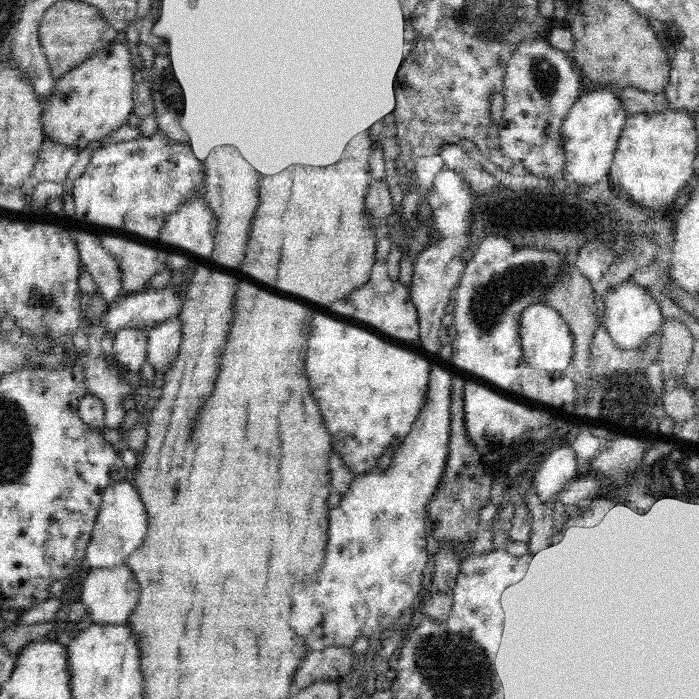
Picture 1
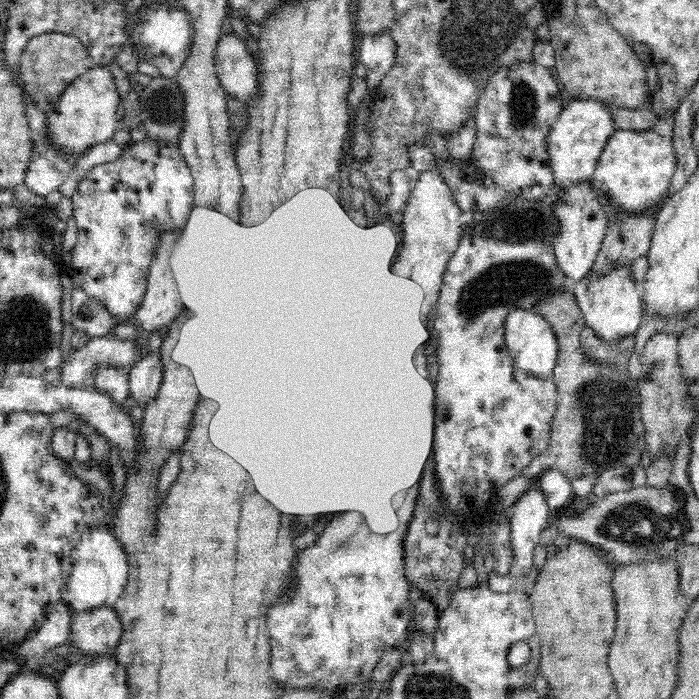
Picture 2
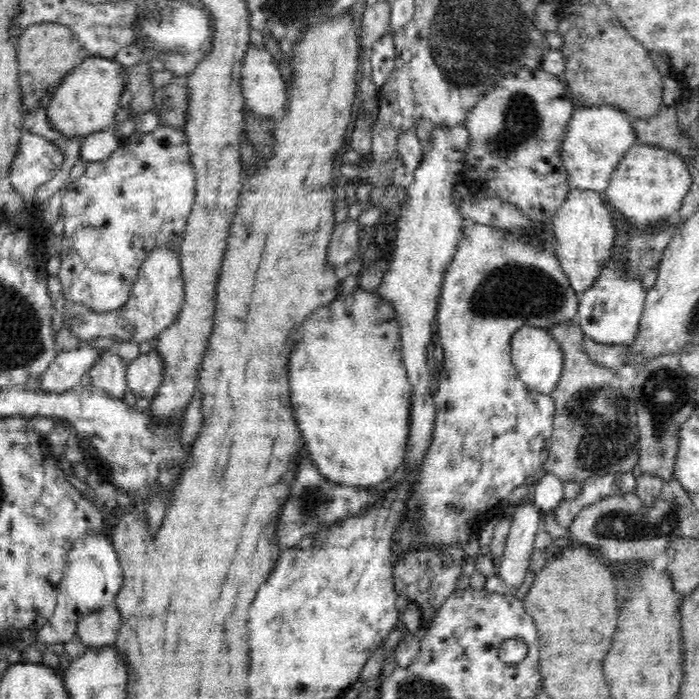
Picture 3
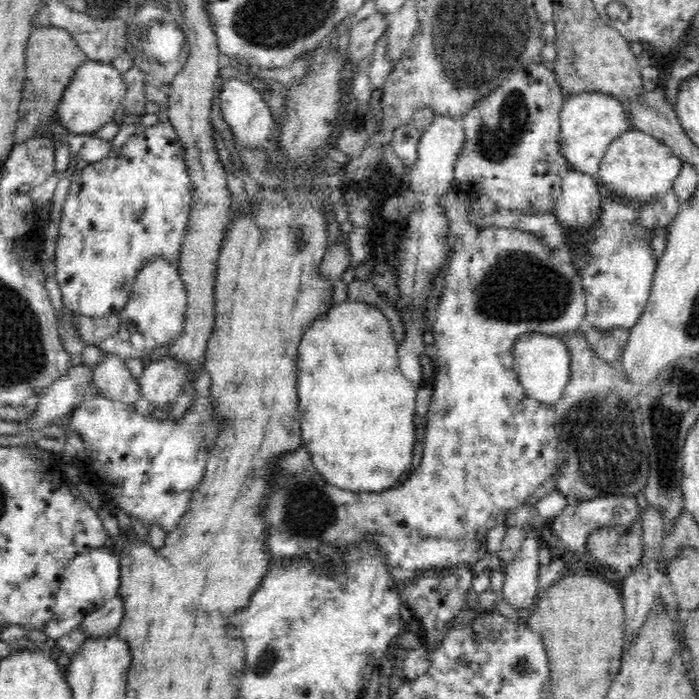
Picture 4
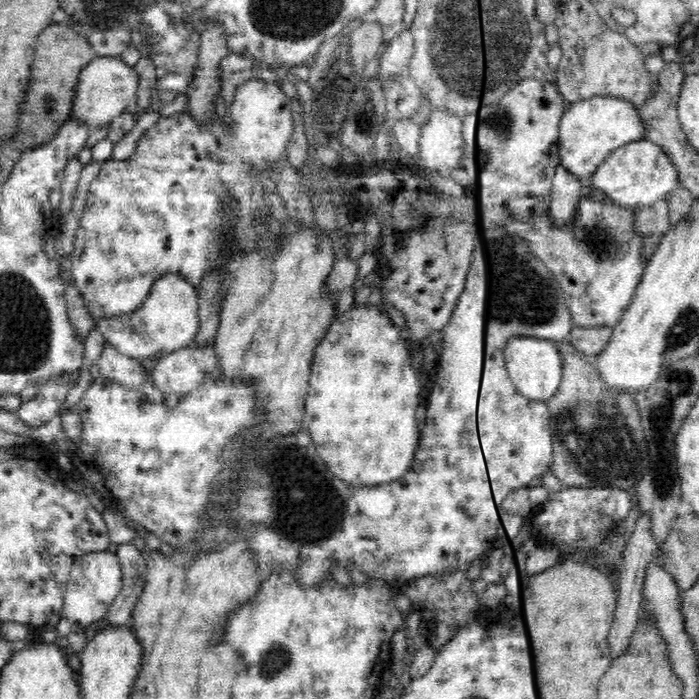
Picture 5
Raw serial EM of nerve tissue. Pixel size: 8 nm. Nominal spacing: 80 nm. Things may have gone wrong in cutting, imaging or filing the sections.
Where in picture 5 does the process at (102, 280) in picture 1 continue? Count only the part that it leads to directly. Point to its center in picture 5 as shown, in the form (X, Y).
(168, 322)

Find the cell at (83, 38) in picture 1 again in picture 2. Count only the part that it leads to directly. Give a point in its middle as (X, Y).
(51, 62)

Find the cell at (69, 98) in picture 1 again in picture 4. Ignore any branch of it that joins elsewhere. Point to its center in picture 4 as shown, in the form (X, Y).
(89, 103)

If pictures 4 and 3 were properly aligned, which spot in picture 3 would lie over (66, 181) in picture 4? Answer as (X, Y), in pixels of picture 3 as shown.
(72, 180)

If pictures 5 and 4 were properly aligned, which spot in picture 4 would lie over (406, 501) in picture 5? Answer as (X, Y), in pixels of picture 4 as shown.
(405, 510)

